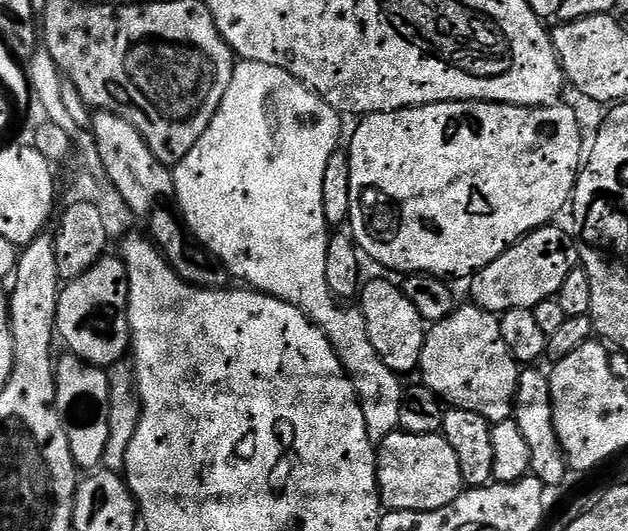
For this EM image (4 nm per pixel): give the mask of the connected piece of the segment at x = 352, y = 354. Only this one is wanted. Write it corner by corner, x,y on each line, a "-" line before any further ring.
245,59
233,66
230,89
226,89
226,97
222,97
222,105
218,105
218,113
214,113
210,125
206,125
206,133
198,137
194,149
190,149
190,153
186,153
186,157
182,157
182,161
175,164
172,176
176,186
176,199
180,202
184,214
184,226
188,228
192,238
197,239
211,253
212,258
222,261
229,276
233,280
241,279
244,282
241,284
247,285
251,290
263,291
265,295
273,295
294,305
294,309
302,309
302,313
306,313
312,324
322,329
322,333
336,351
336,356
342,361
344,372
352,378
356,396
359,397
362,405
362,417
366,417
366,433
374,445
379,445
386,437
400,430
402,397
406,387
405,384
400,384
403,383
401,376
389,369
382,361
382,357
378,357
378,353
374,353
374,345
370,345
370,333
366,333
366,317
360,312
359,306
345,305
334,293
330,293
330,285
326,285
326,249
330,238
330,225
326,221
326,209
322,209
322,176
326,174
326,164
330,162
330,157
341,146
340,122
342,122
340,112
333,109
322,95
317,95
305,83
286,73
286,69
278,69
278,65
262,65
258,61

